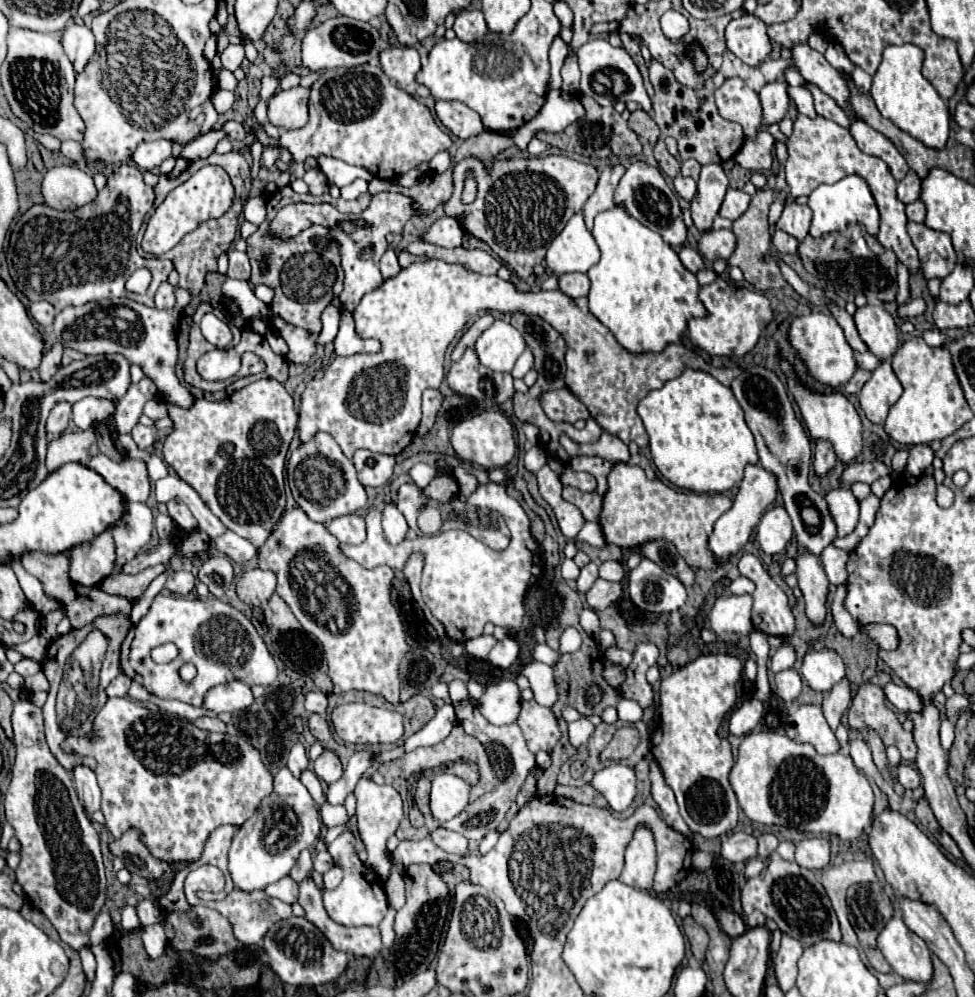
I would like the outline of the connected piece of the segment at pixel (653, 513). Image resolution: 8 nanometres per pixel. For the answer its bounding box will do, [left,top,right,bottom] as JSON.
[599,463,731,569]

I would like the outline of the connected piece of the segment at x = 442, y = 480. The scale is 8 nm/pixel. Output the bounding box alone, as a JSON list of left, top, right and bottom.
[423,475,459,503]

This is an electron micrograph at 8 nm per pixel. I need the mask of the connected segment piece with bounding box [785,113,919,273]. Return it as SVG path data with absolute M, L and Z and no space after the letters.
M803 113L797 115L793 121L793 135L787 141L787 153L789 159L785 163L785 175L787 175L787 185L789 185L789 195L799 197L799 195L809 195L815 187L823 183L835 183L847 175L859 175L867 181L879 213L881 213L881 229L877 233L877 239L897 255L899 261L903 261L911 273L919 271L919 257L917 249L911 243L911 237L907 233L907 217L905 217L905 205L899 203L897 199L897 181L889 173L887 165L883 159L873 157L863 153L851 133L837 123L817 115L817 117L807 117Z

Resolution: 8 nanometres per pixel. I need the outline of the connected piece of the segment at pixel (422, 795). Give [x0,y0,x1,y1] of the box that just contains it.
[415,777,437,831]

